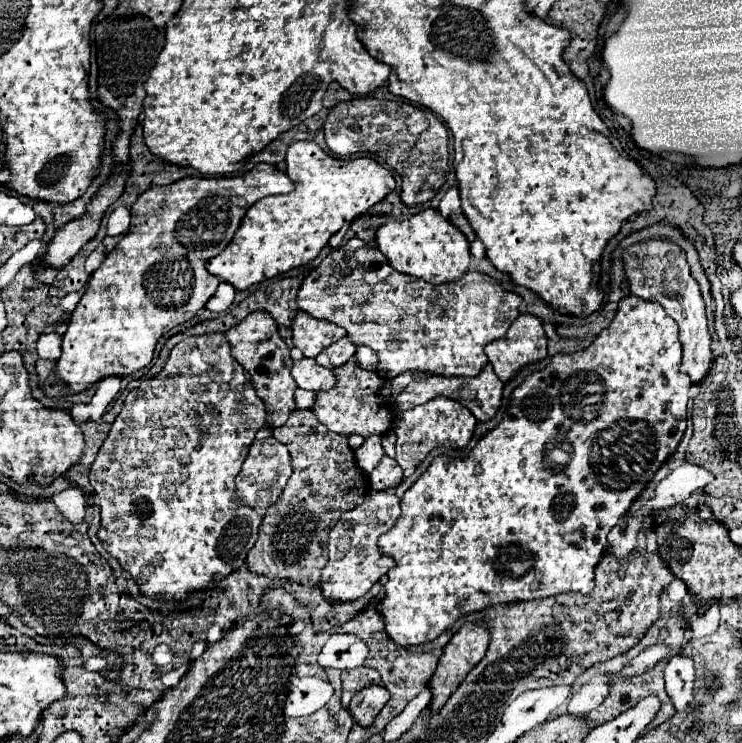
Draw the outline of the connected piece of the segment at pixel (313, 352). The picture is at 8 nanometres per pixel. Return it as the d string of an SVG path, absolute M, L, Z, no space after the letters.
M297 312L293 318L293 344L303 352L305 358L315 358L319 352L323 352L327 346L343 338L347 332L345 328L325 322L325 320L315 320L309 318L305 312Z

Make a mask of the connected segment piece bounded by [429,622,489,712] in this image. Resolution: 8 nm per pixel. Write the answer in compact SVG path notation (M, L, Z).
M475 622L461 626L461 630L449 640L449 644L443 648L437 670L429 680L429 688L433 694L429 708L433 708L433 712L439 712L445 706L445 700L449 700L449 696L457 690L457 684L461 684L461 680L467 676L467 672L471 672L481 662L481 658L487 652L487 644L489 644L489 630L483 624L475 624Z

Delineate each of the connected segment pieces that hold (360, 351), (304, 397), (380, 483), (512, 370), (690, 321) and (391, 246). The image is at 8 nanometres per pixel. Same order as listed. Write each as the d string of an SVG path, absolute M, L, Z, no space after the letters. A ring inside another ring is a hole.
M357 348L355 352L355 360L357 360L357 366L359 368L365 368L365 370L377 370L377 354L371 350L371 348Z
M297 388L297 392L295 392L295 402L297 402L299 410L311 408L315 404L315 398L317 398L315 392L307 392L307 390L301 390L301 388Z
M385 456L379 466L369 474L369 482L371 482L371 490L389 490L389 488L397 488L403 480L403 470L397 466L397 462L389 456Z
M521 314L507 336L485 346L489 364L501 382L509 382L521 368L547 358L547 336L539 318Z
M649 240L633 244L623 254L625 258L625 274L629 278L631 294L643 298L643 300L655 300L659 302L667 314L677 322L679 326L679 340L683 346L683 360L681 360L681 372L685 372L693 384L701 382L709 370L711 370L711 334L707 330L707 318L705 318L705 304L699 292L699 284L689 274L689 266L685 260L685 252L665 240Z
M423 210L409 220L397 220L377 230L377 248L389 260L389 264L415 278L423 278L429 284L457 282L469 272L469 242L467 238L437 210Z

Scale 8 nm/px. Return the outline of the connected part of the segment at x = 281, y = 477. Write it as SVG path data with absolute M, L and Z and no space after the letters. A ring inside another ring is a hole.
M273 436L265 440L255 440L249 448L249 454L243 462L243 468L237 476L237 498L243 500L245 506L251 506L255 510L267 510L273 506L283 492L287 480L291 476L291 458L287 452L287 446L277 442Z

